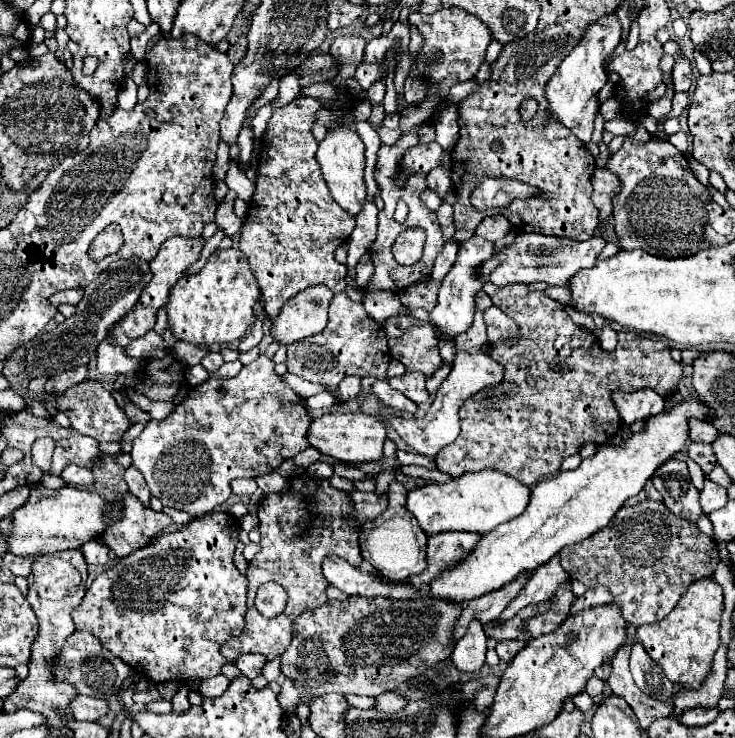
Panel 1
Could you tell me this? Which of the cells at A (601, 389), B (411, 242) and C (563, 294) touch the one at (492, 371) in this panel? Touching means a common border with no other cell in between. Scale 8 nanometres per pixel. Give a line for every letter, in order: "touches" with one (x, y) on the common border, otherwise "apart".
A: touches (468, 398)
B: apart
C: apart

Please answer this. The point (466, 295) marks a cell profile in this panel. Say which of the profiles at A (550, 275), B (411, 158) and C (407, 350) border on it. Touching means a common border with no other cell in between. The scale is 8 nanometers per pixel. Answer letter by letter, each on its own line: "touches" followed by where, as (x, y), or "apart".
A: touches (479, 266)
B: apart
C: touches (434, 327)

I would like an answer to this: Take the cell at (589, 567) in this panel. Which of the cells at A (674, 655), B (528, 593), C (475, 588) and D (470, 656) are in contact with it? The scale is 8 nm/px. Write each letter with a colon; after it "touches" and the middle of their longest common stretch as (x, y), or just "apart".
A: touches (676, 602)
B: touches (563, 567)
C: touches (594, 532)
D: apart

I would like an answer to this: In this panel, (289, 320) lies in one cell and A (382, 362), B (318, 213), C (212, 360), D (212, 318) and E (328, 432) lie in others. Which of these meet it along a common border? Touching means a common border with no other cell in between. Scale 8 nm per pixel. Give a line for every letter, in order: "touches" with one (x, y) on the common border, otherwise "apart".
A: touches (322, 330)
B: touches (297, 293)
C: apart
D: apart
E: apart

